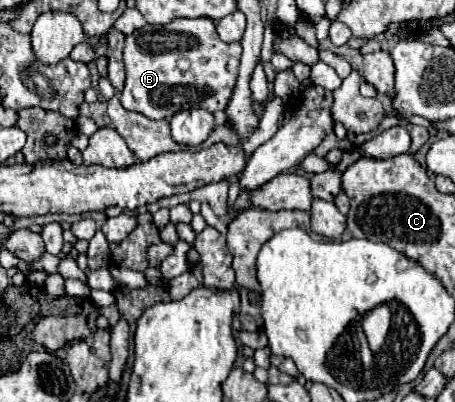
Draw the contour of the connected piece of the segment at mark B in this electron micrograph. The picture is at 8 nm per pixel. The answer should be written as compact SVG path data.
M180 18L166 26L146 24L126 36L126 84L120 102L126 110L140 112L154 120L166 120L180 110L192 108L222 112L236 86L240 54L242 46L238 42L222 42L214 22L208 18Z

